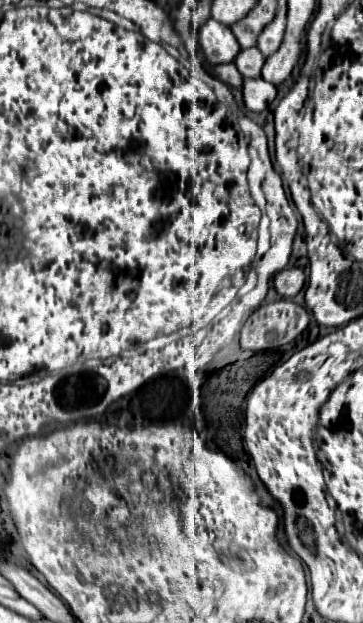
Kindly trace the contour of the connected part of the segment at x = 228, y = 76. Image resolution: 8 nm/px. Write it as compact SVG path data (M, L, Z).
M220 65L220 67L216 67L216 73L218 73L220 81L224 81L226 85L236 87L236 89L242 89L244 77L238 73L236 65Z

